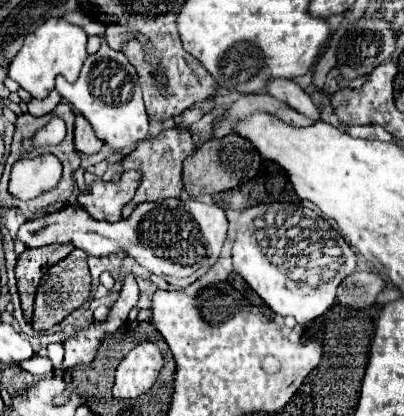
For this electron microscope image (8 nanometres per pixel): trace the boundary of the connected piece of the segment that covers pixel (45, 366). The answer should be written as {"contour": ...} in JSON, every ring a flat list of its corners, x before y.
{"contour":[[33,355,31,359,23,361,19,367,21,367,21,369,25,369,25,371,29,371,29,373,33,373,33,375,43,375,43,377,53,375,53,367,51,367,49,357,39,357,39,355]]}

